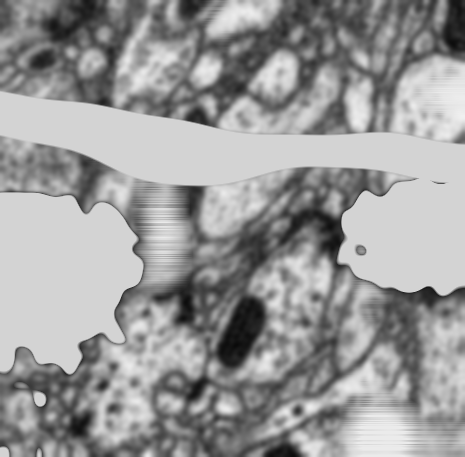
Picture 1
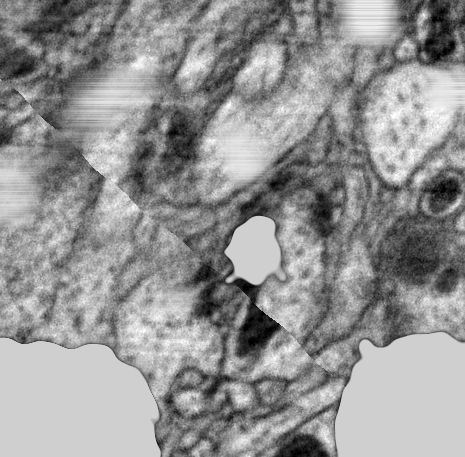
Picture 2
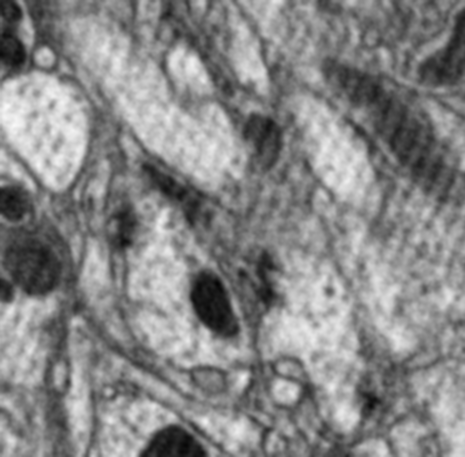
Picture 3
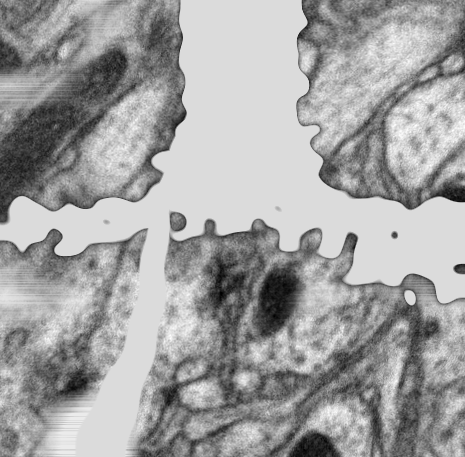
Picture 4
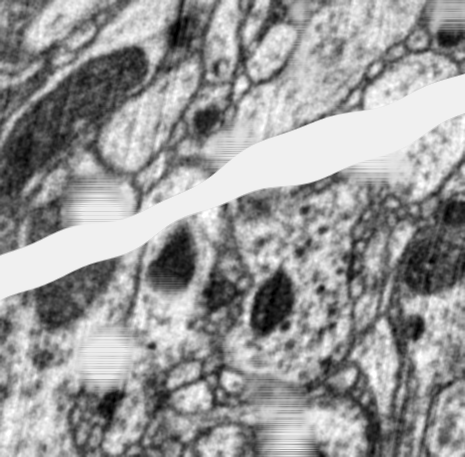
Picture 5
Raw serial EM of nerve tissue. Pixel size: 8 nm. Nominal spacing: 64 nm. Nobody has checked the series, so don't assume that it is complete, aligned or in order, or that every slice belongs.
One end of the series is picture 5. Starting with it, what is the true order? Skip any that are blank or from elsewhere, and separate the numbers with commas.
5, 4, 3, 2, 1

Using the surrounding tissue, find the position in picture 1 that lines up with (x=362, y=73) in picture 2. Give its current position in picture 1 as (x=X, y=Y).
(x=379, y=65)

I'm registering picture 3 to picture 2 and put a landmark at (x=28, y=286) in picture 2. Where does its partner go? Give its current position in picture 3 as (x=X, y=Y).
(x=450, y=276)

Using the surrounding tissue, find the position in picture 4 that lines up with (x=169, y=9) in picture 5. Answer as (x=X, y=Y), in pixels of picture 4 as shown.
(x=150, y=7)

